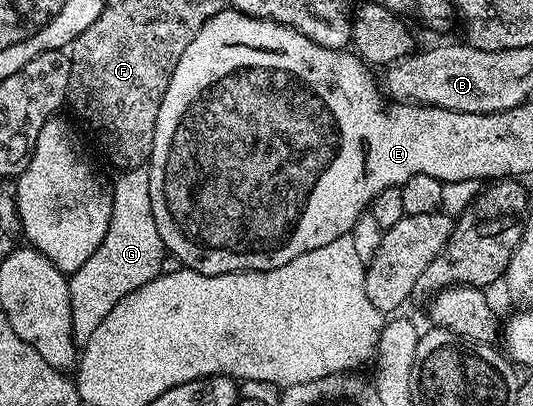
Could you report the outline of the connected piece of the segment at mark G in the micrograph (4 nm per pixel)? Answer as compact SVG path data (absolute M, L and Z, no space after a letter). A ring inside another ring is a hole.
M147 166L129 167L124 175L117 181L116 187L111 188L112 212L110 213L110 227L106 229L106 237L102 237L102 245L82 265L82 269L71 272L68 280L70 289L70 305L72 306L72 338L77 344L83 345L102 325L114 308L119 305L121 299L125 299L132 291L137 291L142 285L146 285L151 279L156 279L165 270L166 248L162 237L158 237L158 225L154 221L154 209L150 205L150 173Z

